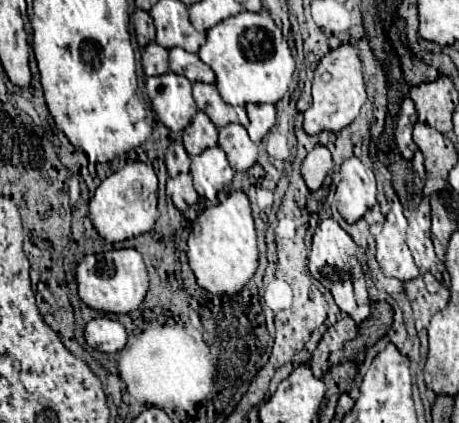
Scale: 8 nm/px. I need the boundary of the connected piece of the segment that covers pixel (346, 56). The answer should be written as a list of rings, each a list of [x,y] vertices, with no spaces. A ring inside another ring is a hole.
[[[341,44],[339,48],[331,50],[327,56],[323,56],[319,66],[315,68],[313,102],[305,110],[303,130],[311,136],[319,134],[323,130],[339,132],[355,120],[355,116],[359,114],[359,110],[365,102],[367,102],[367,94],[365,94],[365,82],[363,82],[361,60],[359,60],[357,48],[353,48],[351,44]]]

